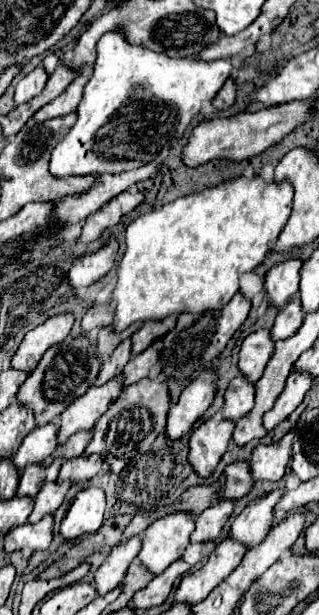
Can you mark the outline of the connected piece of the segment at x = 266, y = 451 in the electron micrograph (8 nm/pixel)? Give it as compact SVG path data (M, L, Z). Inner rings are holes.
M291 430L289 434L285 434L279 442L271 444L271 446L255 446L249 466L251 466L251 476L253 480L271 480L277 482L283 478L285 474L285 466L289 462L289 454L291 454L291 442L295 438L295 432Z

